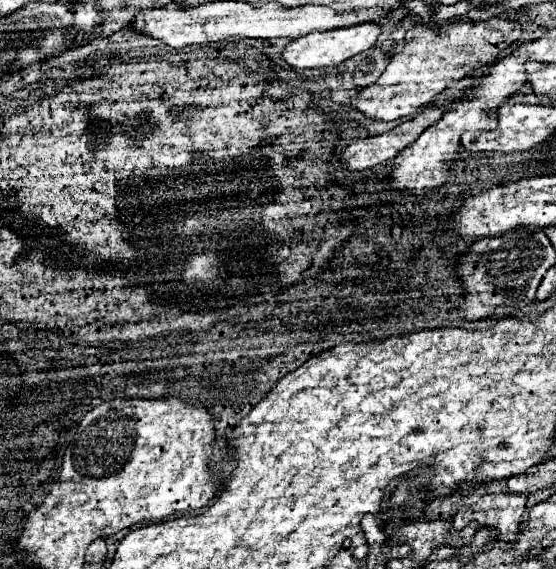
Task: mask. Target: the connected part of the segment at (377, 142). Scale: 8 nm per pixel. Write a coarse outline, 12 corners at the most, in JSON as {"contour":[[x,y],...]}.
{"contour":[[428,107],[376,137],[350,143],[348,171],[372,169],[418,139],[444,109]]}

